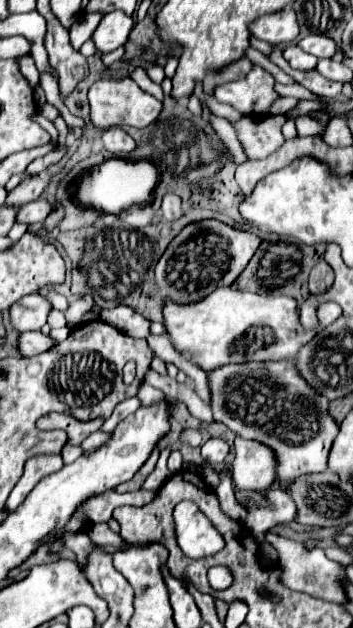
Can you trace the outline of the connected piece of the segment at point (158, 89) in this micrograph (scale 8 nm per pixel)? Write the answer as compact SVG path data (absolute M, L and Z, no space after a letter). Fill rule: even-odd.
M138 67L130 75L130 77L143 89L143 91L153 95L161 102L164 98L164 93L161 85L154 83L148 76L147 72Z

